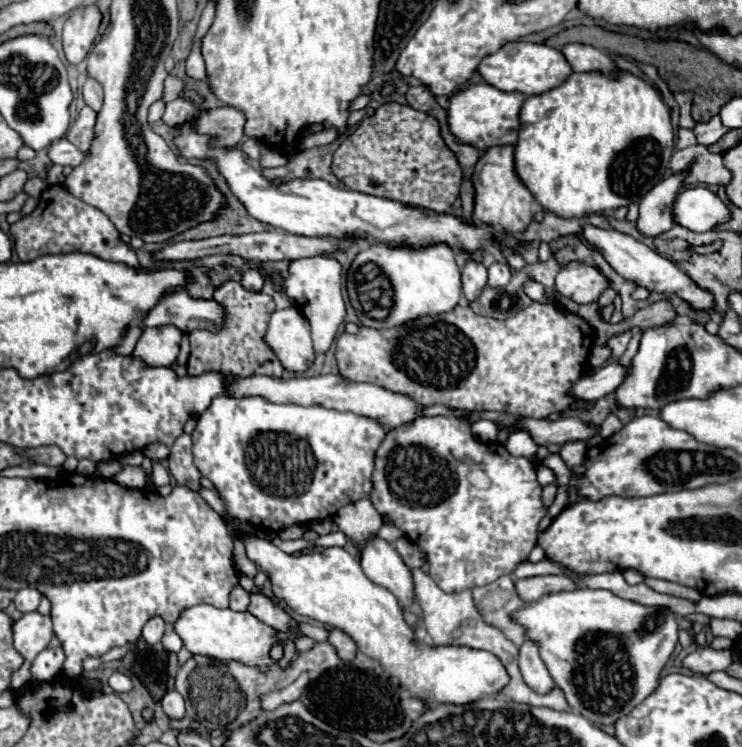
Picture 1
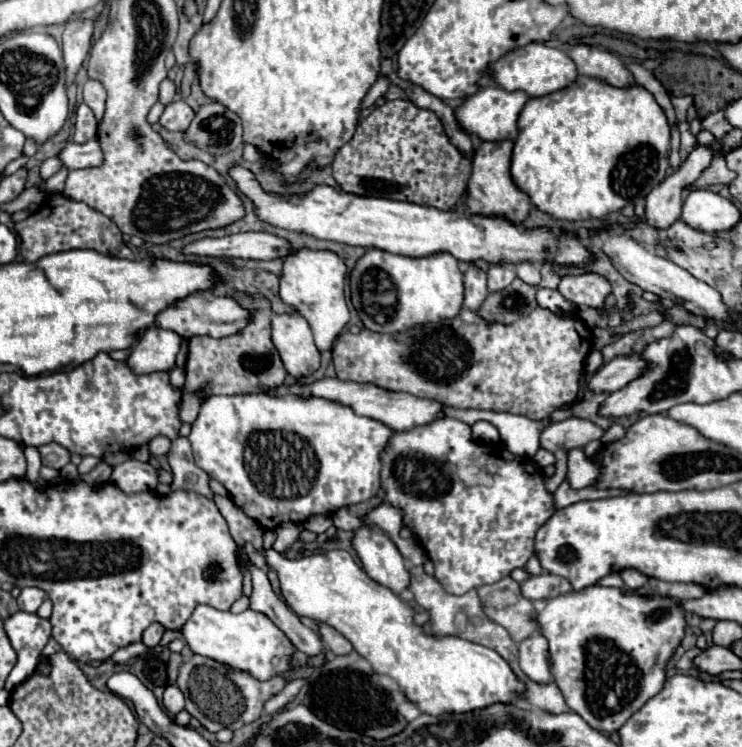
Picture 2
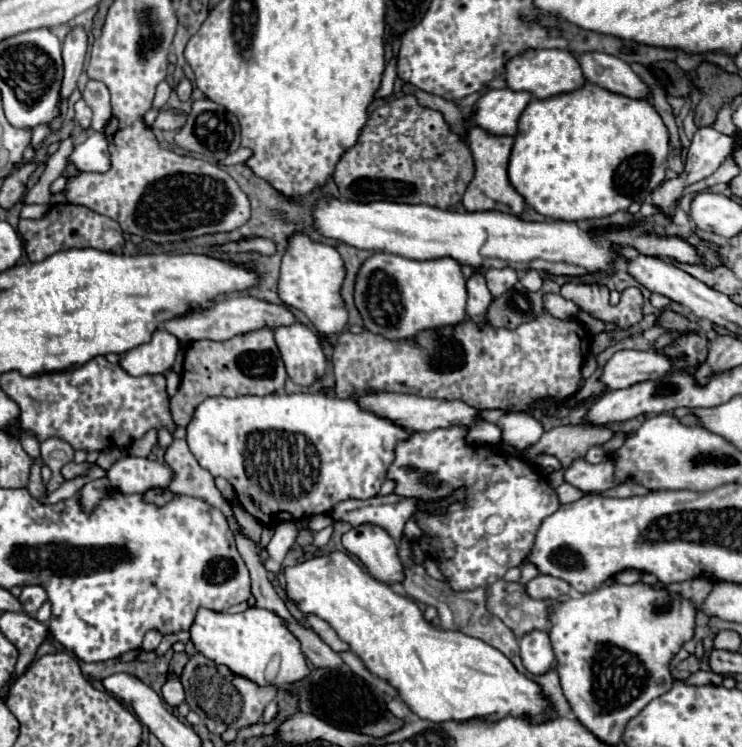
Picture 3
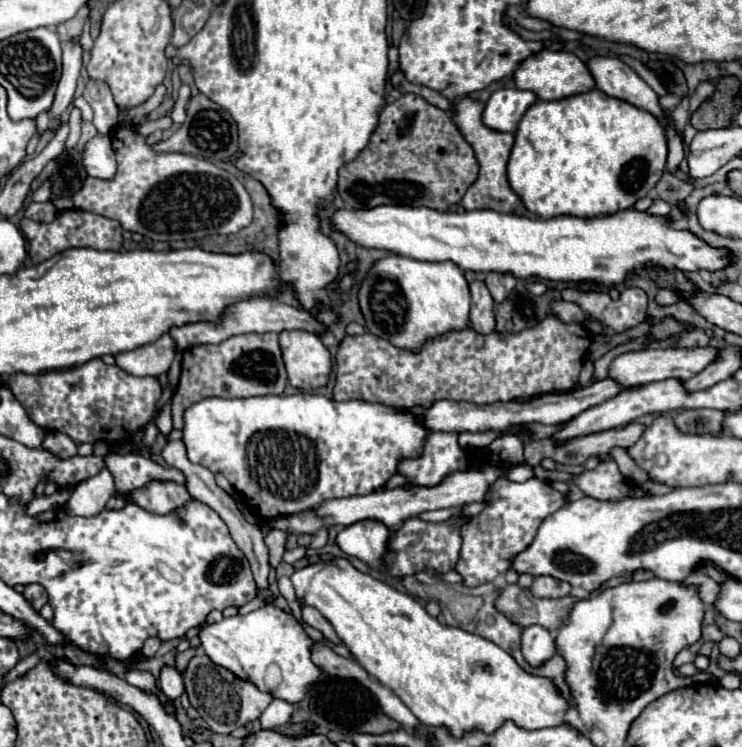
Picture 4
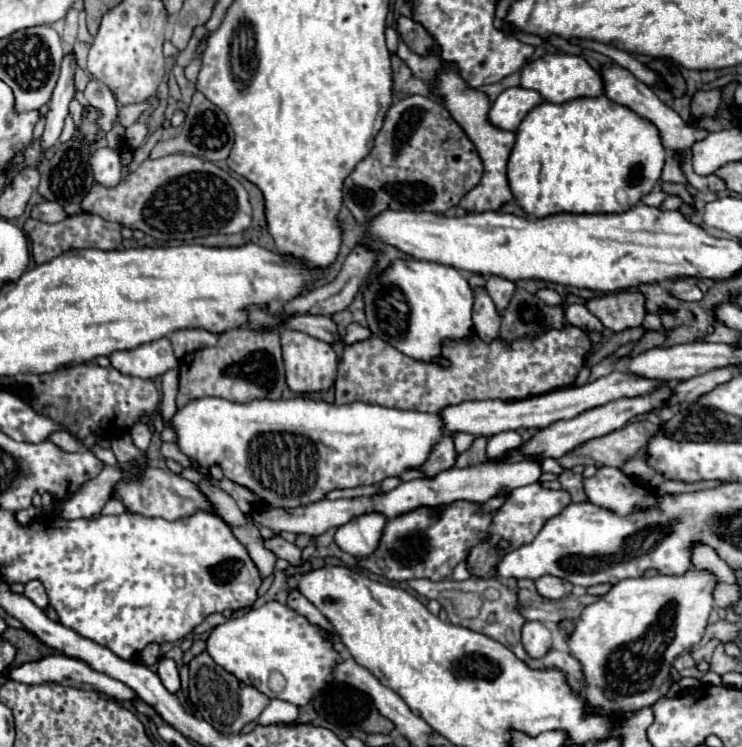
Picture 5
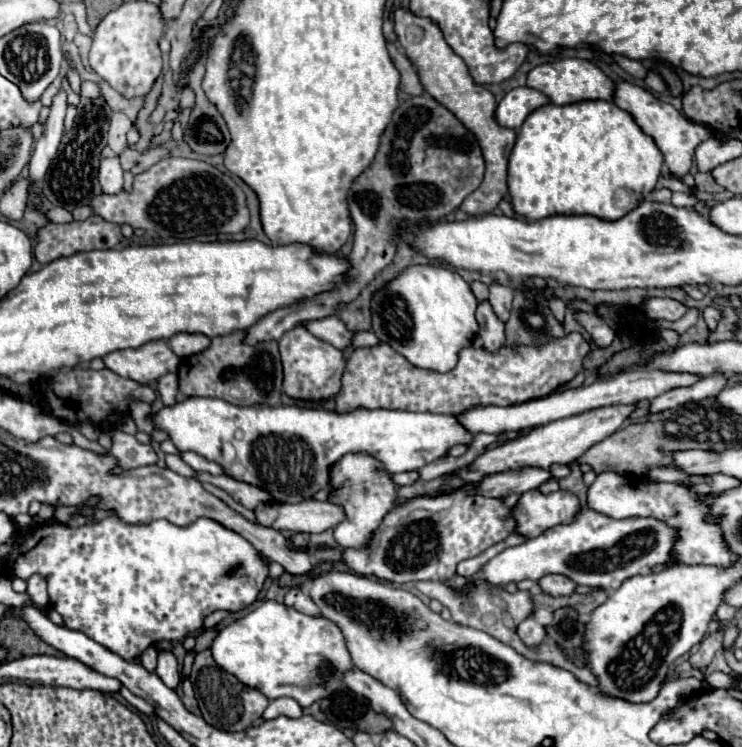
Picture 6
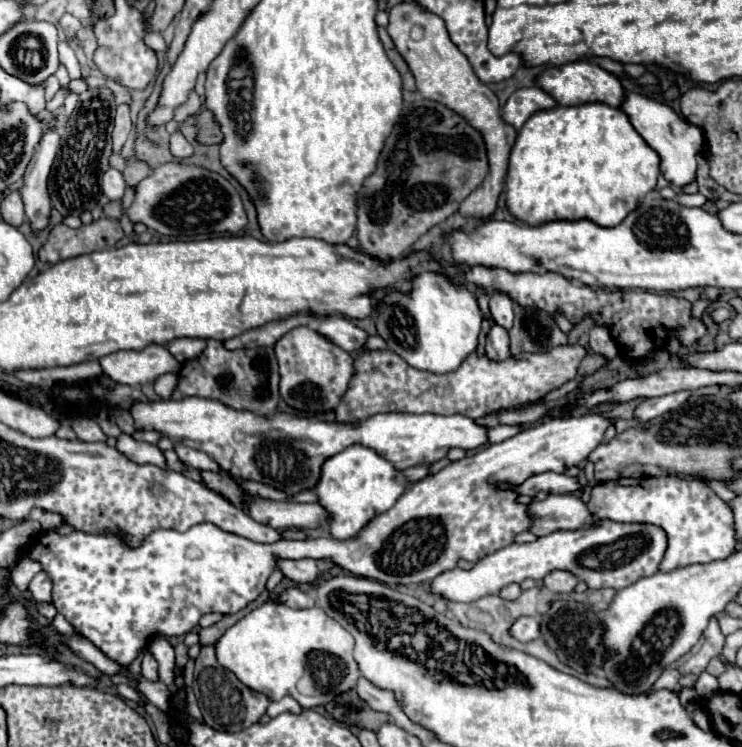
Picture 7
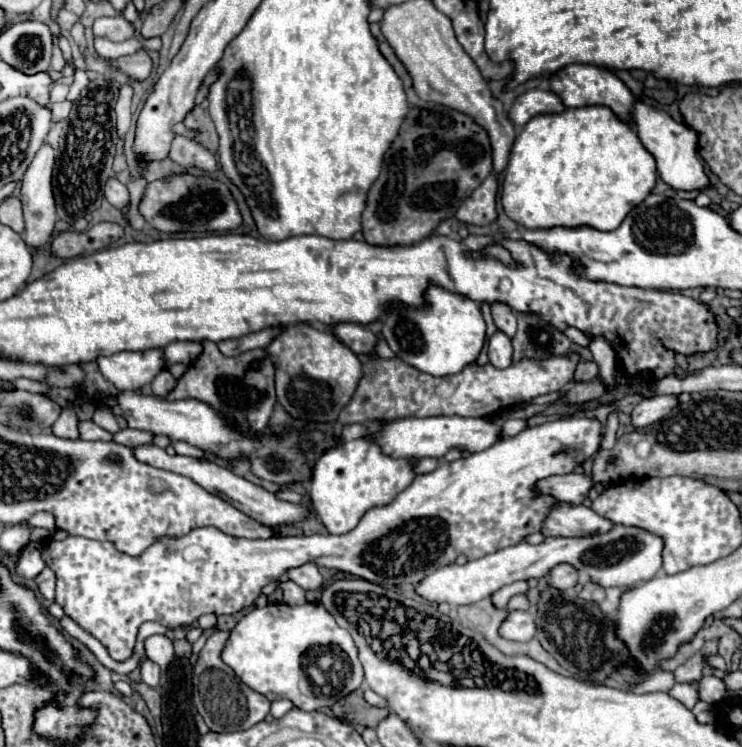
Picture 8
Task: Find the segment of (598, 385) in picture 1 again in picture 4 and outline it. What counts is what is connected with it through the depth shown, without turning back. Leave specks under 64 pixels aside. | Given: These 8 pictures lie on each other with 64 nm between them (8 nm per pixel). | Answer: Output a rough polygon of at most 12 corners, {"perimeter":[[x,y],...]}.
{"perimeter":[[716,348],[624,352],[608,366],[622,388],[688,380]]}

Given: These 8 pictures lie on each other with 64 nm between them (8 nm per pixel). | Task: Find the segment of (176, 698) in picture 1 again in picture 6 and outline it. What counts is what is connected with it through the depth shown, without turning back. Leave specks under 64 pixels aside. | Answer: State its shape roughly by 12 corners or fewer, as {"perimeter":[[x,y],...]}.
{"perimeter":[[172,652],[158,654],[156,674],[168,688],[180,684]]}

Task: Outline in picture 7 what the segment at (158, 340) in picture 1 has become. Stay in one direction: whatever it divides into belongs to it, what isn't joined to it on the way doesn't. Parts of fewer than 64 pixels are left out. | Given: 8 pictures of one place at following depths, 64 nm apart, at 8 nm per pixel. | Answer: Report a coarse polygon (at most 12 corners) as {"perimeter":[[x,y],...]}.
{"perimeter":[[162,344],[100,358],[118,384],[142,386],[178,372]]}

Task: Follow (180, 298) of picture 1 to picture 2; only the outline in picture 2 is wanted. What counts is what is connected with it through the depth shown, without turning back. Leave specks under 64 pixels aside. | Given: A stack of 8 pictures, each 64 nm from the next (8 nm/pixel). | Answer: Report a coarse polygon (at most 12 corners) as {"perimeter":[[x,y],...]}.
{"perimeter":[[186,296],[158,312],[154,326],[182,338],[222,338],[250,314],[232,298]]}

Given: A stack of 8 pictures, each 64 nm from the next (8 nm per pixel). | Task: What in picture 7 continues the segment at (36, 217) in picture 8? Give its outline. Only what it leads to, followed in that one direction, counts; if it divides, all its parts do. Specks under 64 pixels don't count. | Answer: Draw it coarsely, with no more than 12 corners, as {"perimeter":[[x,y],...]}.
{"perimeter":[[48,124],[26,168],[22,198],[26,218],[42,230],[50,216],[48,174],[60,148]]}

